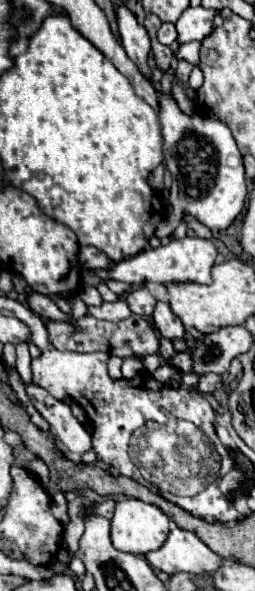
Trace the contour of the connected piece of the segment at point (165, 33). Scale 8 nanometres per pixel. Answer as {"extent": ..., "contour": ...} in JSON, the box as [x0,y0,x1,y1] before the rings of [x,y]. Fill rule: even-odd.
{"extent":[157,22,177,46],"contour":[[[165,22],[161,25],[157,31],[157,39],[159,42],[167,42],[167,46],[170,46],[174,41],[177,40],[177,31],[173,23]],[[172,24],[172,25],[165,25]]]}

